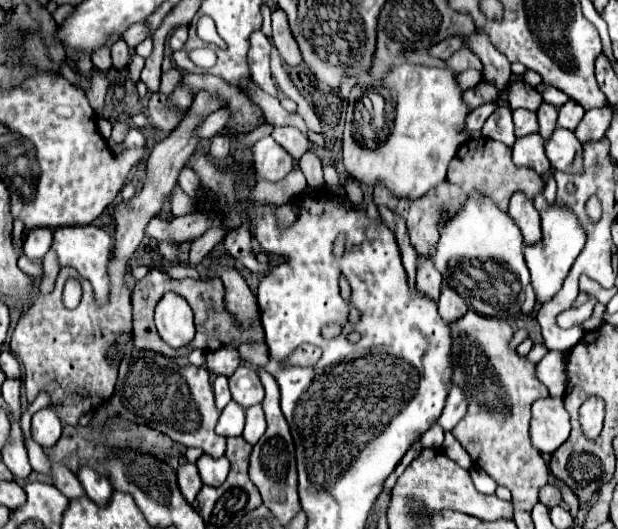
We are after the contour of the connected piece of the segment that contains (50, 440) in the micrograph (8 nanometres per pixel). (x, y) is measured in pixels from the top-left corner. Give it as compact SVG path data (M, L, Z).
M42 408L32 416L32 438L42 446L54 446L62 434L60 418L52 408Z

